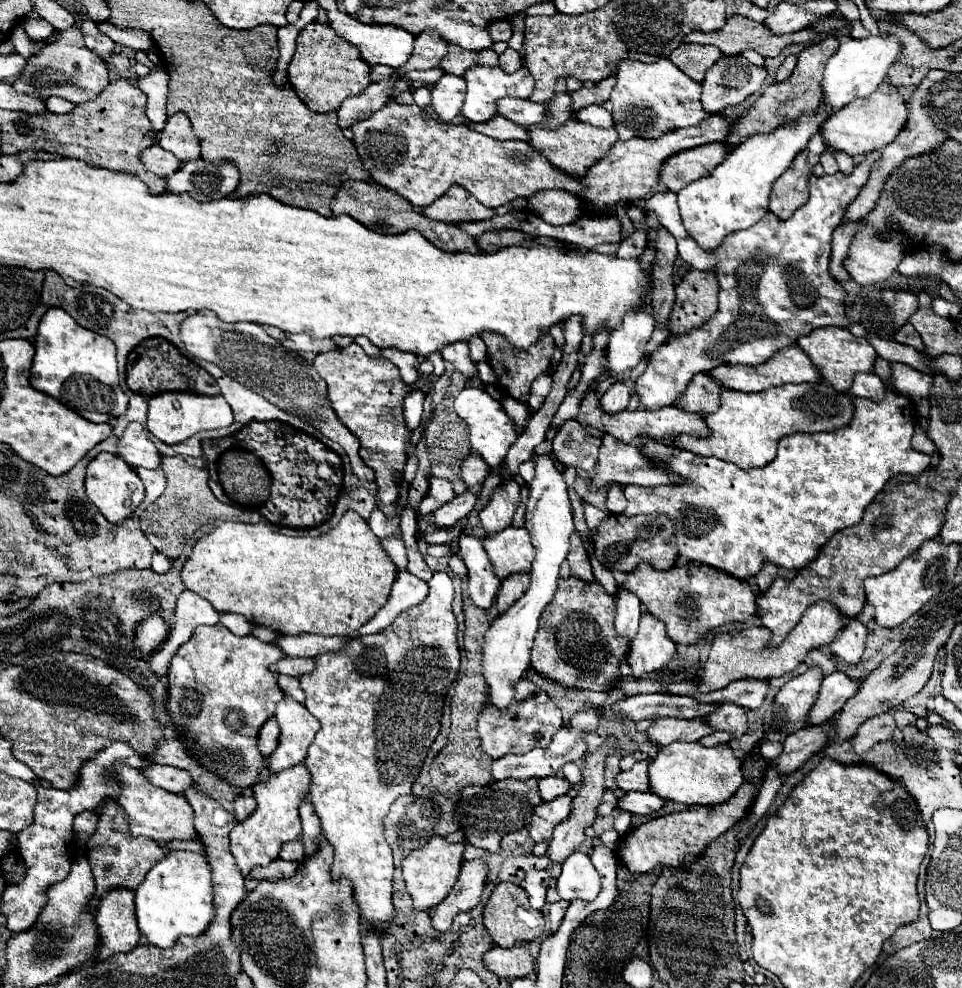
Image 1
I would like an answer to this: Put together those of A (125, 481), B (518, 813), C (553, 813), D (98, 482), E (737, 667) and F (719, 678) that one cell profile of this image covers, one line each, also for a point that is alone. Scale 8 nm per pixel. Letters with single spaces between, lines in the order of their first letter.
A D
B
C
E F

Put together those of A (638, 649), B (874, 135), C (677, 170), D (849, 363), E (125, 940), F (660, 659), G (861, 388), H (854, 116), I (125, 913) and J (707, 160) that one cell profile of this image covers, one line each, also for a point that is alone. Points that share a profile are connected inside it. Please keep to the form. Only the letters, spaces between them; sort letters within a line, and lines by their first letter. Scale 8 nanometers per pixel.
A F
B H
C J
D
E I
G

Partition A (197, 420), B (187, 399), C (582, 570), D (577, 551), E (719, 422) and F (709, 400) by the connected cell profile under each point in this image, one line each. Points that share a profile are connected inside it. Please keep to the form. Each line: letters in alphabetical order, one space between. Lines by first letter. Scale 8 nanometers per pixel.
A B
C D
E
F

